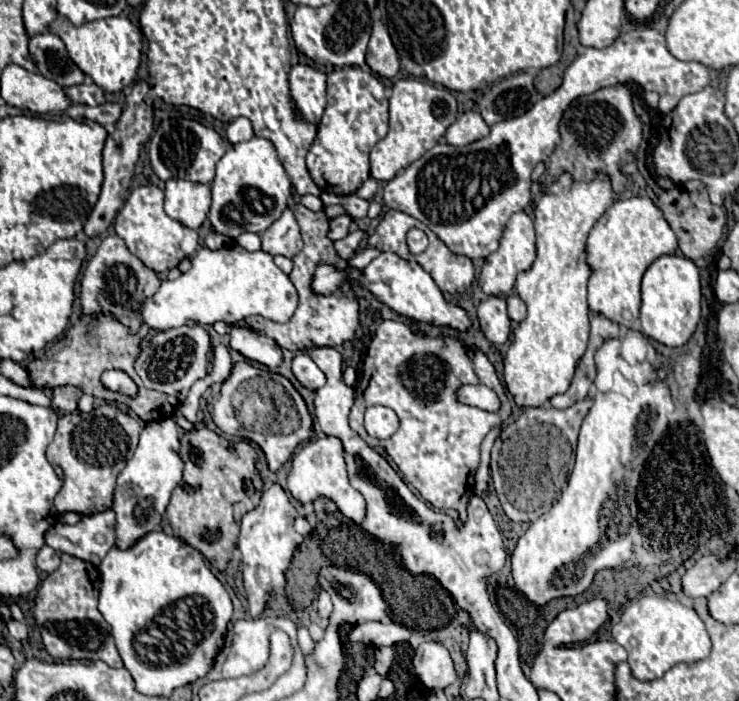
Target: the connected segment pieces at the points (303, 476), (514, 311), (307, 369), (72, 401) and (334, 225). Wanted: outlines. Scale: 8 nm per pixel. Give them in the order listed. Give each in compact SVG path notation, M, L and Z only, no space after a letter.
M332 436L318 438L318 440L312 440L312 442L300 446L294 452L292 468L288 474L288 490L302 504L314 502L320 496L330 498L336 502L338 510L346 518L354 520L356 524L362 524L362 518L366 516L366 502L364 502L362 494L358 494L348 482L346 464L344 464L344 450L342 450L342 444L338 438L332 438Z
M516 292L506 298L506 306L508 306L508 316L514 322L522 322L526 318L526 304L522 302L522 298L518 298Z
M296 356L294 362L292 362L292 370L294 370L294 376L298 378L298 382L302 386L306 386L308 390L318 390L320 384L326 382L326 376L324 372L312 362L310 356Z
M58 386L52 390L52 408L60 412L76 412L82 390L76 386Z
M338 216L338 218L330 220L330 232L328 232L330 240L344 238L344 236L348 234L348 224L350 224L350 222L352 222L352 220L350 220L348 216Z

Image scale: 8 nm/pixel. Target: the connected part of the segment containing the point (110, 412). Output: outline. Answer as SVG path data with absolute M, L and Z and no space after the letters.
M102 404L88 414L60 416L56 436L46 450L48 460L64 472L64 486L56 496L56 510L60 514L98 514L112 508L116 476L126 460L132 458L140 430L140 424L114 404Z

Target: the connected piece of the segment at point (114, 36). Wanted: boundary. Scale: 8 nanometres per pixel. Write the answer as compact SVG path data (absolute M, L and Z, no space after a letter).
M58 16L50 24L50 32L54 32L56 36L62 38L72 62L86 76L90 76L104 92L118 94L126 86L136 82L140 54L142 54L142 32L128 18L112 16L112 18L86 22L82 26L74 26L72 22L66 22L66 18Z

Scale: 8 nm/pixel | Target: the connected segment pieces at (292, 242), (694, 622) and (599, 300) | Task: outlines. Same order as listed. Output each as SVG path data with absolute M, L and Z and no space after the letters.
M286 208L282 218L278 218L278 222L274 222L274 226L262 234L262 250L272 256L282 254L286 258L292 258L302 250L300 230L290 208Z
M644 596L632 602L622 612L620 622L612 626L612 638L626 648L628 664L638 680L656 680L674 664L692 664L710 654L710 636L694 608L660 596Z
M632 196L614 202L594 224L586 240L586 262L592 270L588 278L588 308L614 324L636 328L640 312L640 280L658 256L672 254L676 248L676 234L650 198Z

